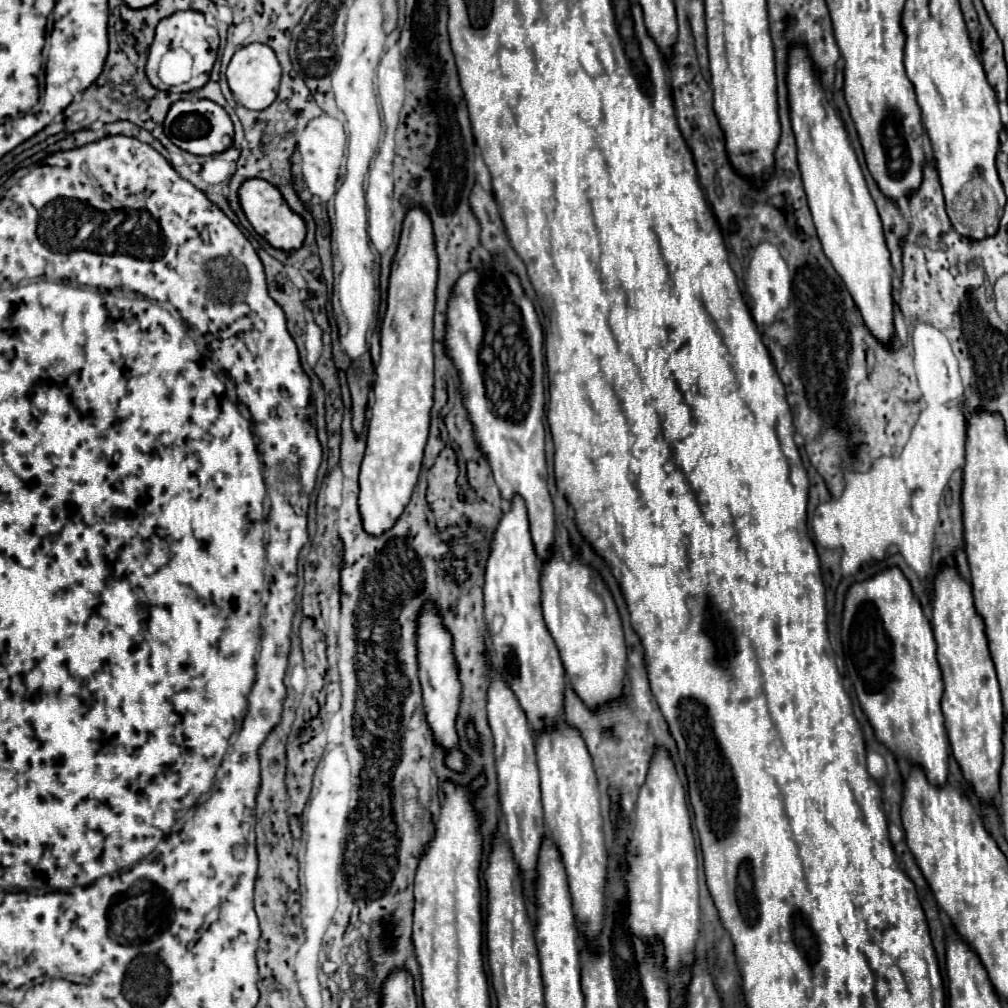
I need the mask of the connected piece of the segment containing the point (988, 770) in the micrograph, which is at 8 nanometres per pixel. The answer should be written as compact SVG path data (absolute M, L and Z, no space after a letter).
M941 565L935 579L933 579L933 633L937 641L937 661L943 671L943 715L945 715L945 729L951 741L953 755L957 763L963 769L965 779L973 785L973 793L981 799L993 801L995 793L999 791L999 769L1001 769L1001 757L1003 757L1003 703L1001 703L1001 691L999 691L999 681L995 673L993 659L989 655L989 643L985 635L985 623L981 615L975 609L975 597L971 585L963 579L959 569L955 565Z

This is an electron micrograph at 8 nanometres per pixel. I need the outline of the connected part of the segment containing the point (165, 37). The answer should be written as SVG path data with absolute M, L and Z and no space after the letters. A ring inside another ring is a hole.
M189 9L189 11L177 11L177 13L173 13L173 15L169 15L167 19L161 19L159 25L157 25L155 41L151 43L149 59L147 59L147 77L149 77L149 81L151 81L153 87L163 89L163 91L183 93L183 91L199 89L199 87L203 87L203 85L209 81L213 63L215 63L215 59L217 59L217 49L219 49L219 35L217 35L215 27L211 27L211 25L205 21L205 15L203 15L203 13L191 11L191 9ZM177 47L183 47L183 49L187 49L187 51L193 55L193 79L191 79L189 83L185 83L183 87L173 89L173 87L161 83L161 79L157 77L157 67L159 67L159 61L161 61L163 53L167 53L167 51L171 51L171 49L177 49Z

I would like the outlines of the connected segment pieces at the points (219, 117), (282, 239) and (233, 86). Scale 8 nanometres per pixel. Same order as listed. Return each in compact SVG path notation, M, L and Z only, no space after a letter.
M179 99L171 105L165 123L165 135L181 149L193 155L217 155L231 147L233 141L233 123L225 109L209 99Z
M247 179L241 187L239 187L239 203L243 213L247 215L249 223L253 225L253 229L267 241L271 243L275 249L283 249L283 251L293 251L299 249L303 239L305 239L305 223L303 219L299 219L299 215L295 215L285 199L281 197L281 193L267 181L263 179Z
M251 43L251 45L241 47L233 55L233 59L227 67L227 81L229 81L231 93L243 107L247 107L251 111L267 109L275 101L275 95L279 91L279 79L281 79L279 61L275 59L275 53L271 51L271 47L267 47L263 43Z

